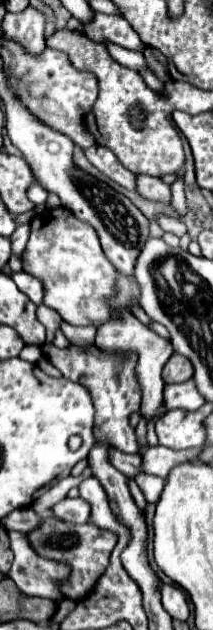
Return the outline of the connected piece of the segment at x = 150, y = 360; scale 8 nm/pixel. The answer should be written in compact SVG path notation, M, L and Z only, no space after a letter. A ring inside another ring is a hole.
M117 309L117 315L113 319L109 319L105 325L101 325L97 329L97 339L95 345L101 347L101 351L107 351L111 355L137 355L137 381L141 385L141 393L143 393L143 403L141 403L141 415L145 415L147 419L151 419L153 415L157 415L159 405L163 401L163 377L161 371L165 367L165 363L169 361L169 357L173 355L173 345L169 343L169 339L159 337L155 331L151 331L147 325L143 325L139 319L135 319L127 309Z

